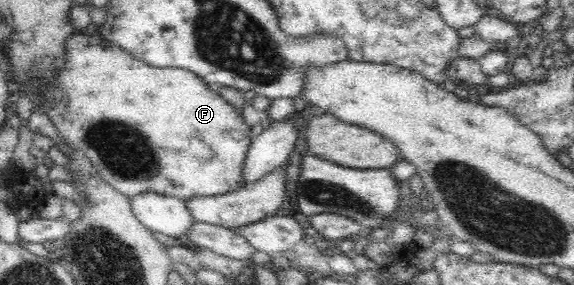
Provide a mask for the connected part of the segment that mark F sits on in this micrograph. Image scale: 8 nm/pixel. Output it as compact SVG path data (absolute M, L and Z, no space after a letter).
M75 32L65 40L64 49L64 64L56 68L52 82L49 78L32 76L26 78L26 85L34 97L38 96L43 105L40 110L54 124L66 146L82 151L82 156L90 160L94 172L103 181L127 197L152 191L184 201L234 191L242 178L242 162L251 141L250 131L243 116L197 74L178 67L154 68L113 45L99 32Z

